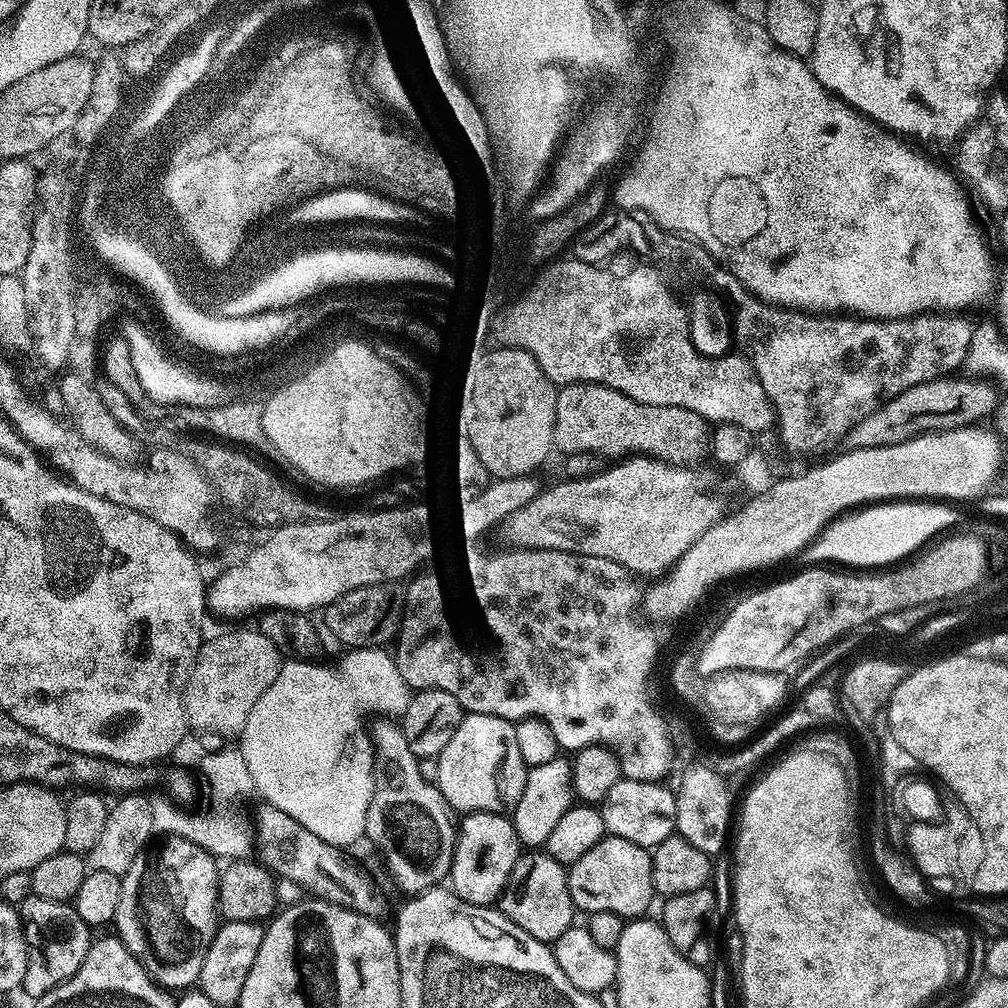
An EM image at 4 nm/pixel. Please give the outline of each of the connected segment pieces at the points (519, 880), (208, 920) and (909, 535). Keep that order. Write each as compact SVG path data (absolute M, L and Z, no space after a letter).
M528 850L518 857L508 876L508 883L498 897L498 907L507 920L522 926L526 934L538 938L546 945L562 938L562 934L573 927L575 920L572 919L578 916L570 898L568 868L544 850Z
M165 835L134 858L130 870L124 873L120 885L122 898L114 921L115 935L138 958L138 962L165 990L188 990L199 981L206 950L218 927L218 882L220 868L217 857L186 838Z
M896 500L869 505L834 520L804 548L798 560L803 567L834 562L864 570L892 566L923 549L942 530L956 525L960 520L957 508L953 503L936 500Z

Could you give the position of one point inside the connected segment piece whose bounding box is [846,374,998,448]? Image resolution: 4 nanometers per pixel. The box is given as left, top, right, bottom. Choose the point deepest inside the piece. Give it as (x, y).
(951, 401)

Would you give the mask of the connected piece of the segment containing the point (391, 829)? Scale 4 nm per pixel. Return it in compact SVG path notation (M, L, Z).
M388 718L377 721L370 728L376 758L376 785L370 798L370 810L366 810L364 836L380 851L397 886L408 892L404 894L415 894L449 879L458 820L440 789L419 773L418 758L406 742L403 727Z

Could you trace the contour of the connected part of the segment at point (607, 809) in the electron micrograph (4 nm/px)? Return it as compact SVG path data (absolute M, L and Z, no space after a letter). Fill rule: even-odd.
M620 779L610 786L610 794L599 805L604 819L604 830L609 836L626 838L649 850L661 844L667 836L676 832L676 793L671 787L651 780Z

